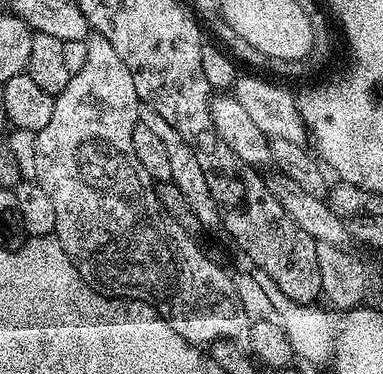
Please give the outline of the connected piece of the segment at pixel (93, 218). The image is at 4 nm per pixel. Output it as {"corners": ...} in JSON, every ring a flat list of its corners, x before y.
{"corners":[[92,35,87,38,86,63,79,71,72,75,70,83,66,83,66,91,62,91,54,99,54,115,50,115,50,123,36,133,36,146,34,147,35,166,37,175,35,182,50,195,50,203,54,203,54,219,56,228,54,236,60,240,60,248,63,253,70,255,74,267,84,276,89,285,114,297,128,297,131,301,138,301,145,306,156,309,182,339,197,347,211,346,213,341,240,341,250,328,250,318,242,307,242,302,235,290,233,274,228,274,216,261,211,261,206,254,200,250,200,245,187,233,181,222,176,221,160,206,160,200,156,194,156,182,138,163,138,155,134,155,134,127,140,124,140,110,142,108,138,99,138,91,134,91,134,79,130,75,126,63,118,56,118,51,110,47,110,43,104,37]]}

